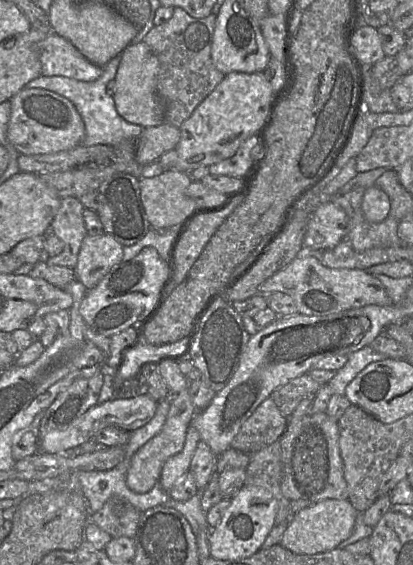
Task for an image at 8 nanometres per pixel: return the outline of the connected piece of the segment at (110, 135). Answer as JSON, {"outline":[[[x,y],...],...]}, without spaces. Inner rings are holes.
{"outline":[[[118,54],[112,58],[106,66],[103,67],[101,77],[93,82],[75,80],[64,76],[40,75],[28,82],[25,88],[42,88],[55,92],[70,100],[79,112],[85,125],[85,137],[81,143],[83,146],[98,144],[114,146],[123,140],[136,140],[145,127],[129,123],[122,118],[115,108],[113,96],[106,93],[107,83],[115,78],[121,57],[122,55]]]}

